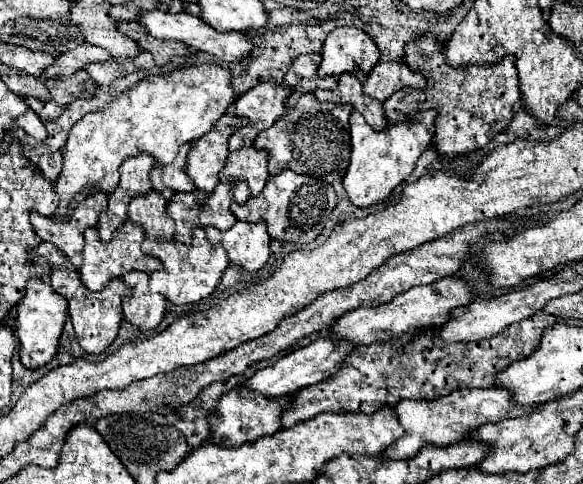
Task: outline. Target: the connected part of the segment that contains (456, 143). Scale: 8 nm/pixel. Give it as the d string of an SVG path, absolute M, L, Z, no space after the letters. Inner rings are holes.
M423 32L415 40L405 44L405 64L411 70L419 70L427 78L427 104L437 110L435 118L435 148L443 160L457 154L467 154L489 144L495 134L505 130L513 118L513 108L521 98L515 56L505 56L495 64L475 66L447 66L443 56L445 44L437 42L433 32ZM437 94L437 100L435 100Z

